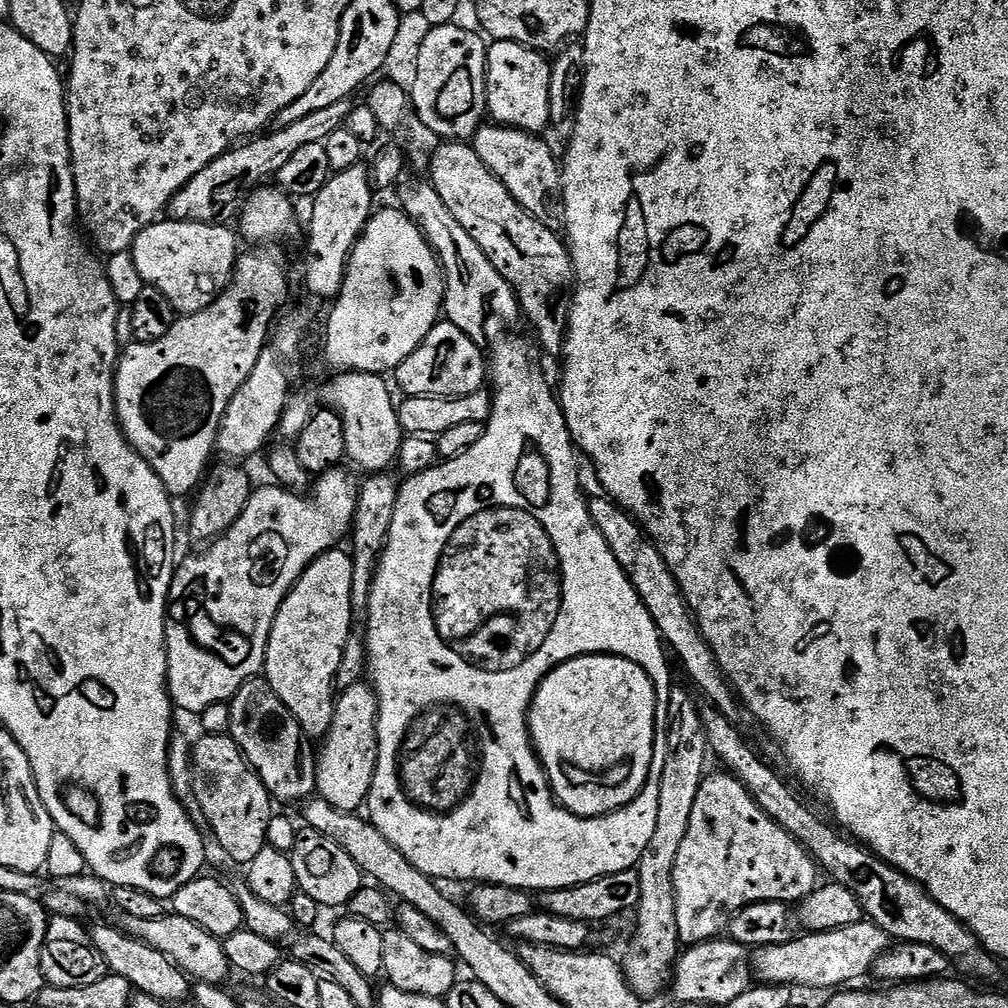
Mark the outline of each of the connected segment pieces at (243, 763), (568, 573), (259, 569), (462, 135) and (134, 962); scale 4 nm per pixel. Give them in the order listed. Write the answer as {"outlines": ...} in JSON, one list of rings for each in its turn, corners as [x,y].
{"outlines":[[[[201,735],[192,750],[195,803],[200,803],[220,848],[240,866],[246,866],[262,854],[268,842],[268,827],[274,815],[274,801],[260,776],[248,764],[244,752],[231,735]]],[[[512,340],[509,344],[500,344],[496,348],[496,353],[490,356],[490,376],[494,381],[496,379],[496,388],[494,387],[494,405],[492,417],[486,421],[486,427],[482,438],[478,438],[478,442],[474,442],[474,446],[470,446],[470,450],[466,450],[462,454],[458,454],[452,460],[444,460],[437,463],[435,468],[426,470],[418,476],[409,476],[400,484],[399,505],[394,510],[394,522],[391,526],[391,532],[388,535],[388,545],[384,548],[383,558],[377,568],[375,582],[372,584],[372,601],[368,604],[366,613],[366,647],[368,650],[368,666],[367,675],[370,677],[370,683],[376,689],[376,697],[380,700],[380,726],[378,729],[378,739],[380,741],[380,751],[378,753],[378,763],[376,765],[376,773],[374,774],[374,782],[372,783],[372,794],[370,797],[370,819],[380,833],[393,844],[398,850],[402,850],[402,854],[406,854],[406,858],[418,870],[422,870],[422,874],[431,876],[437,882],[445,882],[444,880],[476,880],[477,885],[481,884],[501,884],[502,886],[514,886],[525,890],[551,890],[553,888],[569,888],[575,884],[582,882],[590,882],[597,880],[600,876],[606,874],[614,874],[621,872],[627,868],[636,868],[640,863],[642,854],[646,850],[646,846],[650,846],[650,838],[654,838],[654,825],[658,822],[658,792],[662,786],[662,770],[666,766],[666,758],[668,757],[668,730],[667,727],[660,726],[656,729],[656,749],[654,750],[654,758],[652,759],[652,773],[648,776],[648,781],[644,789],[639,792],[630,801],[625,808],[619,808],[616,812],[611,812],[605,816],[575,816],[572,812],[567,812],[560,805],[559,800],[552,794],[552,786],[548,783],[548,775],[544,773],[544,766],[540,763],[539,756],[532,744],[532,734],[528,728],[528,712],[532,706],[532,698],[536,695],[536,688],[543,682],[544,677],[548,675],[552,669],[560,664],[566,663],[579,656],[595,656],[597,654],[607,654],[609,656],[621,656],[630,662],[634,662],[638,666],[642,666],[642,670],[646,670],[648,677],[652,679],[652,685],[656,688],[656,698],[661,709],[667,710],[670,706],[670,698],[674,681],[672,681],[672,672],[668,669],[669,653],[666,651],[666,645],[660,638],[660,631],[656,628],[656,623],[650,618],[650,614],[646,610],[646,606],[640,601],[640,595],[634,590],[634,586],[630,582],[630,578],[622,570],[622,566],[618,562],[618,558],[614,558],[614,554],[610,550],[610,546],[606,542],[606,538],[602,536],[602,530],[598,528],[594,522],[594,518],[588,509],[588,500],[586,496],[580,493],[580,472],[576,469],[576,456],[578,457],[578,449],[572,442],[572,435],[568,429],[568,423],[564,417],[564,410],[560,407],[560,401],[554,388],[548,385],[548,380],[544,377],[542,369],[536,365],[536,352],[538,348],[535,343],[532,344],[528,340]]],[[[337,466],[331,468],[329,472],[322,472],[319,473],[318,480],[320,480],[320,493],[317,494],[316,500],[307,500],[304,497],[304,494],[301,494],[299,491],[296,490],[289,490],[283,486],[271,486],[272,488],[260,488],[257,487],[255,491],[252,493],[252,497],[248,499],[248,505],[246,506],[246,510],[242,512],[240,517],[238,518],[238,522],[234,524],[230,528],[230,530],[224,536],[220,537],[219,540],[215,540],[213,544],[207,545],[203,550],[200,550],[200,553],[197,556],[188,556],[179,561],[178,567],[174,575],[172,576],[172,585],[170,586],[170,590],[168,591],[168,618],[164,621],[164,641],[166,642],[166,650],[168,651],[168,694],[172,698],[173,705],[177,709],[180,708],[184,712],[193,712],[193,714],[199,714],[201,712],[206,711],[210,706],[214,706],[215,704],[223,704],[225,702],[231,701],[232,697],[236,695],[236,691],[240,689],[247,680],[259,677],[261,675],[264,662],[268,659],[268,639],[270,638],[270,630],[274,626],[274,618],[278,614],[278,610],[282,606],[282,602],[288,596],[288,591],[291,590],[293,586],[296,585],[298,582],[298,578],[302,573],[305,572],[309,566],[315,562],[318,557],[324,552],[333,551],[337,547],[336,544],[339,542],[340,539],[347,537],[352,530],[352,519],[356,517],[356,497],[358,495],[358,484],[357,481],[352,481],[350,477],[347,476],[346,473],[343,472],[343,467]]],[[[453,22],[443,24],[437,28],[429,27],[428,33],[424,36],[424,41],[420,44],[420,53],[416,56],[416,81],[410,84],[410,95],[412,105],[416,107],[416,115],[420,117],[421,122],[433,137],[441,136],[439,139],[444,142],[468,142],[475,137],[476,132],[482,127],[486,120],[488,111],[488,50],[489,45],[484,44],[485,37],[479,31],[471,32],[468,28],[459,28],[459,23]]],[[[96,924],[90,928],[94,946],[98,946],[98,954],[102,954],[105,969],[111,975],[126,978],[139,995],[160,1000],[166,1006],[191,997],[193,981],[175,962],[166,958],[166,954],[154,950],[154,946],[129,936],[123,928],[112,924]]]]}

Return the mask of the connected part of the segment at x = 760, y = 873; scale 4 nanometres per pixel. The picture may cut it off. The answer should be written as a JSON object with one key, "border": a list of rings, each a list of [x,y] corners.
{"border":[[[719,770],[713,774],[705,775],[702,786],[698,790],[698,798],[694,802],[694,810],[690,814],[690,830],[686,830],[686,839],[682,841],[682,847],[678,850],[678,862],[674,866],[674,882],[676,883],[676,917],[678,918],[678,934],[680,935],[680,943],[684,946],[693,944],[705,944],[707,940],[714,940],[723,937],[728,931],[728,925],[732,920],[745,908],[751,904],[761,904],[767,900],[774,902],[782,902],[783,904],[792,906],[797,902],[806,899],[810,893],[815,891],[822,880],[822,872],[815,860],[813,860],[805,848],[797,842],[792,835],[787,832],[778,822],[770,819],[766,813],[760,808],[758,802],[751,793],[748,792],[746,786],[742,784],[740,779],[729,774],[727,771]]]}

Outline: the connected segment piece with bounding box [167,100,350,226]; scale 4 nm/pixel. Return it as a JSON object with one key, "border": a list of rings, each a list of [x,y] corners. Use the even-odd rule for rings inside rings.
{"border":[[[343,100],[334,106],[330,106],[327,110],[318,110],[318,114],[310,114],[307,118],[301,118],[299,122],[290,122],[290,126],[276,128],[267,134],[257,135],[255,138],[249,139],[239,146],[229,148],[223,156],[212,162],[206,170],[196,174],[183,190],[172,199],[171,203],[168,204],[167,215],[173,220],[185,220],[195,224],[231,225],[239,217],[240,213],[243,212],[244,205],[248,203],[248,199],[251,198],[252,193],[257,188],[267,185],[271,181],[268,180],[271,176],[272,179],[279,177],[282,166],[286,166],[286,162],[290,162],[290,158],[294,158],[294,154],[298,154],[298,150],[302,150],[302,146],[310,146],[311,144],[318,144],[327,140],[331,132],[341,128],[345,121],[347,121],[349,111],[349,101]]]}

